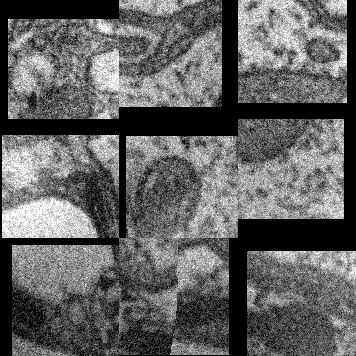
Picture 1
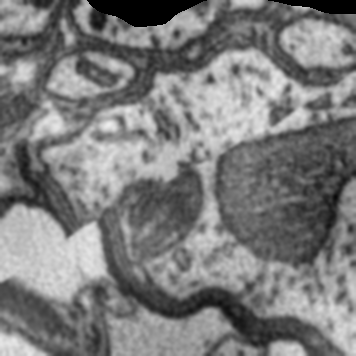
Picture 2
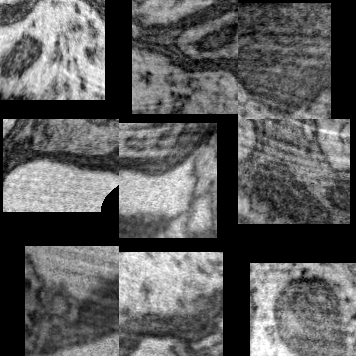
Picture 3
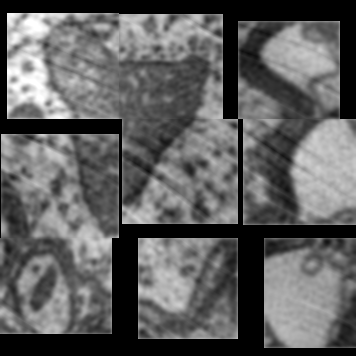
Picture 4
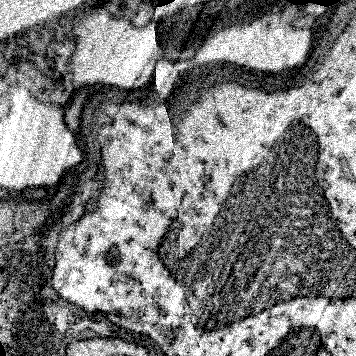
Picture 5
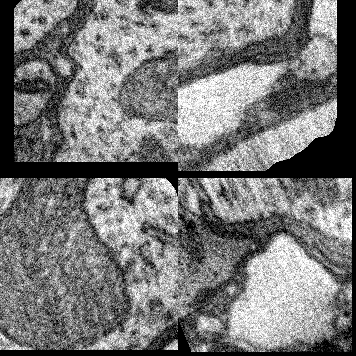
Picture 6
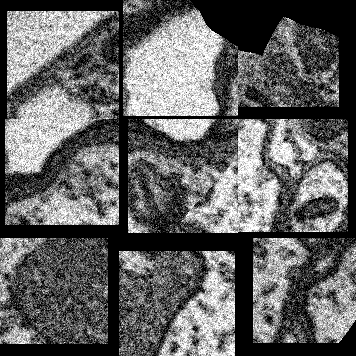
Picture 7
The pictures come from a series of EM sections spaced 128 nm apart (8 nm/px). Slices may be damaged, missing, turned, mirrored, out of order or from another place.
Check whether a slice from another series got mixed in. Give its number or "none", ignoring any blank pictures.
none

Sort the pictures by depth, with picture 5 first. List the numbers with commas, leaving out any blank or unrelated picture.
5, 4, 6, 7, 2, 3, 1

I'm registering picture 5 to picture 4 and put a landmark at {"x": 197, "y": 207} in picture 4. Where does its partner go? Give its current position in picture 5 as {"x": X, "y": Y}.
{"x": 138, "y": 182}

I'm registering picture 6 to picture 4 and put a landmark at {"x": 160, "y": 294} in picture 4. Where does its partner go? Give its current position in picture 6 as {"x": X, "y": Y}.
{"x": 214, "y": 203}

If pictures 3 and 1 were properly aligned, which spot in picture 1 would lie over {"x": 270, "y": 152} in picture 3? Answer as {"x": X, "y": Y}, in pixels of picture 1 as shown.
{"x": 56, "y": 75}

